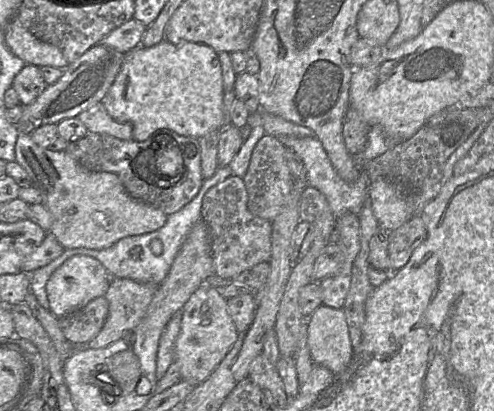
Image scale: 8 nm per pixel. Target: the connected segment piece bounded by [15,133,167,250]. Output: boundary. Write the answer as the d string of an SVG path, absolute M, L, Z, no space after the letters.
M19 133L15 144L15 161L27 172L32 186L42 194L42 205L54 218L48 233L53 234L64 249L106 249L124 237L150 233L166 223L167 215L164 212L132 198L116 174L88 170L66 151L51 151L40 147L29 134Z

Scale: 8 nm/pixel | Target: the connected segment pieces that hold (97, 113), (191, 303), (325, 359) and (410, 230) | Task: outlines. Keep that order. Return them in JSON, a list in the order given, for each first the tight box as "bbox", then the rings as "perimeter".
[{"bbox":[78,102,133,140],"perimeter":[[[97,102],[78,115],[88,132],[109,134],[122,140],[133,140],[132,125],[114,120],[102,102]]]},{"bbox":[174,283,238,386],"perimeter":[[[204,283],[183,306],[174,361],[179,365],[182,380],[193,386],[200,384],[214,371],[237,339],[238,331],[228,313],[227,300],[216,287]]]},{"bbox":[307,306,353,376],"perimeter":[[[319,306],[308,319],[307,343],[315,364],[338,376],[349,366],[353,348],[342,308]]]},{"bbox":[388,215,427,272],"perimeter":[[[415,215],[400,228],[390,232],[388,255],[390,272],[396,272],[410,259],[413,251],[427,238],[422,216]]]}]

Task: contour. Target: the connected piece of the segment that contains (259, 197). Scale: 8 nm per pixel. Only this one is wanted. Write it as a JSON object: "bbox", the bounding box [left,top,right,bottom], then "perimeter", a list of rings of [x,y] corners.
{"bbox":[243,134,294,222],"perimeter":[[[265,134],[255,145],[243,177],[248,194],[248,209],[255,216],[270,222],[283,210],[294,186],[294,179],[285,159],[286,150],[276,137]]]}

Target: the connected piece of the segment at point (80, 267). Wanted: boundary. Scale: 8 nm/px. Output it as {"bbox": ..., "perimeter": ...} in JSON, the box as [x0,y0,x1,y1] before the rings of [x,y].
{"bbox":[46,255,111,318],"perimeter":[[[75,255],[56,269],[46,284],[49,310],[55,317],[60,318],[81,309],[93,299],[104,296],[111,281],[111,275],[97,259],[86,255]]]}

